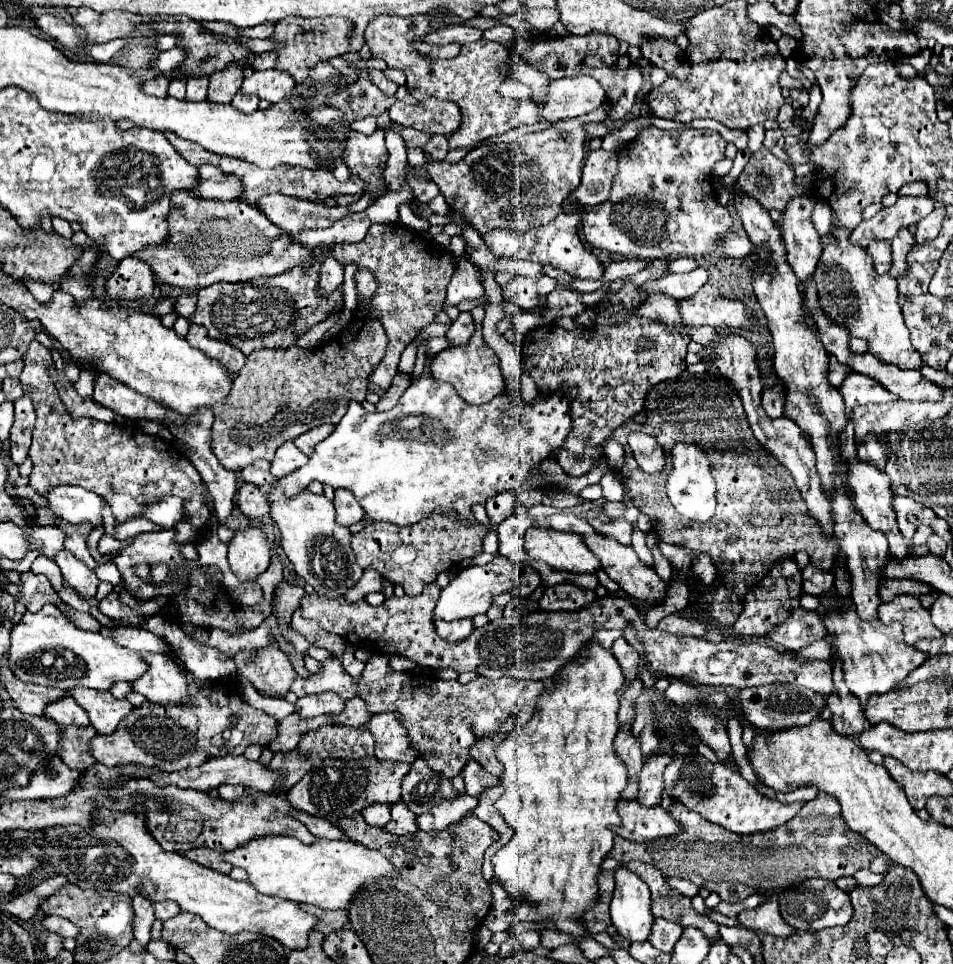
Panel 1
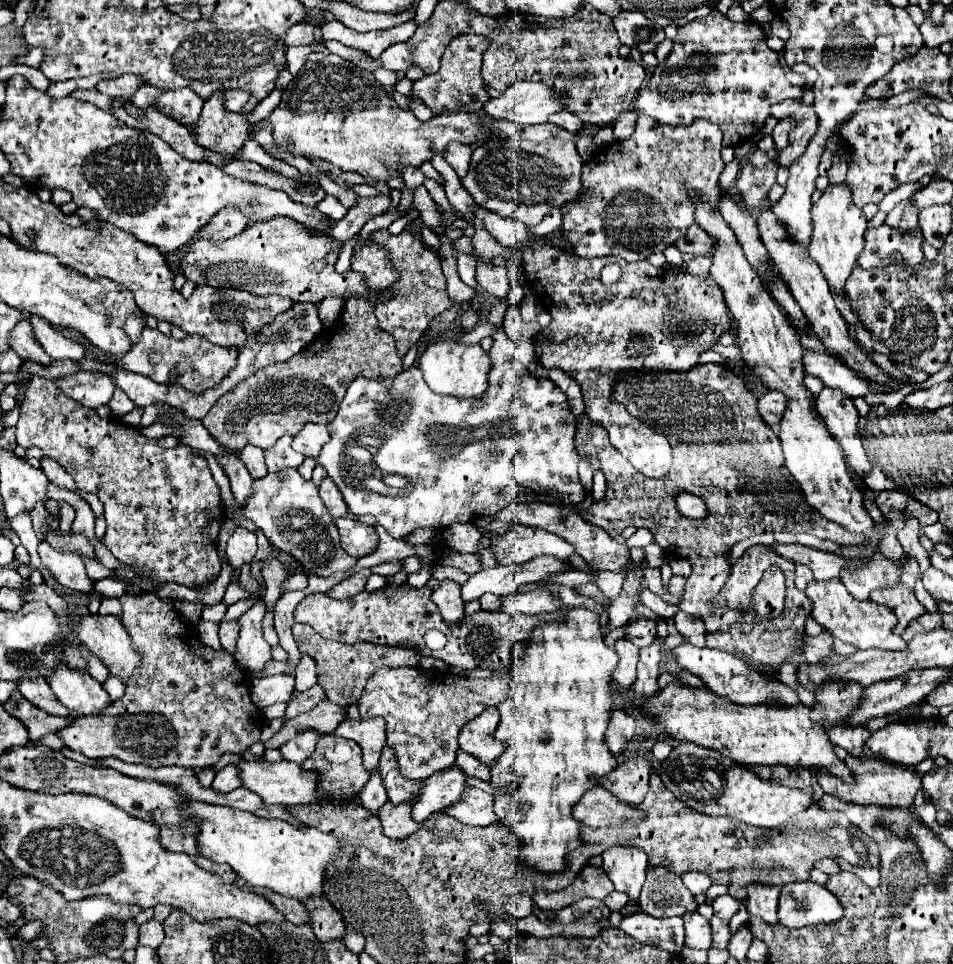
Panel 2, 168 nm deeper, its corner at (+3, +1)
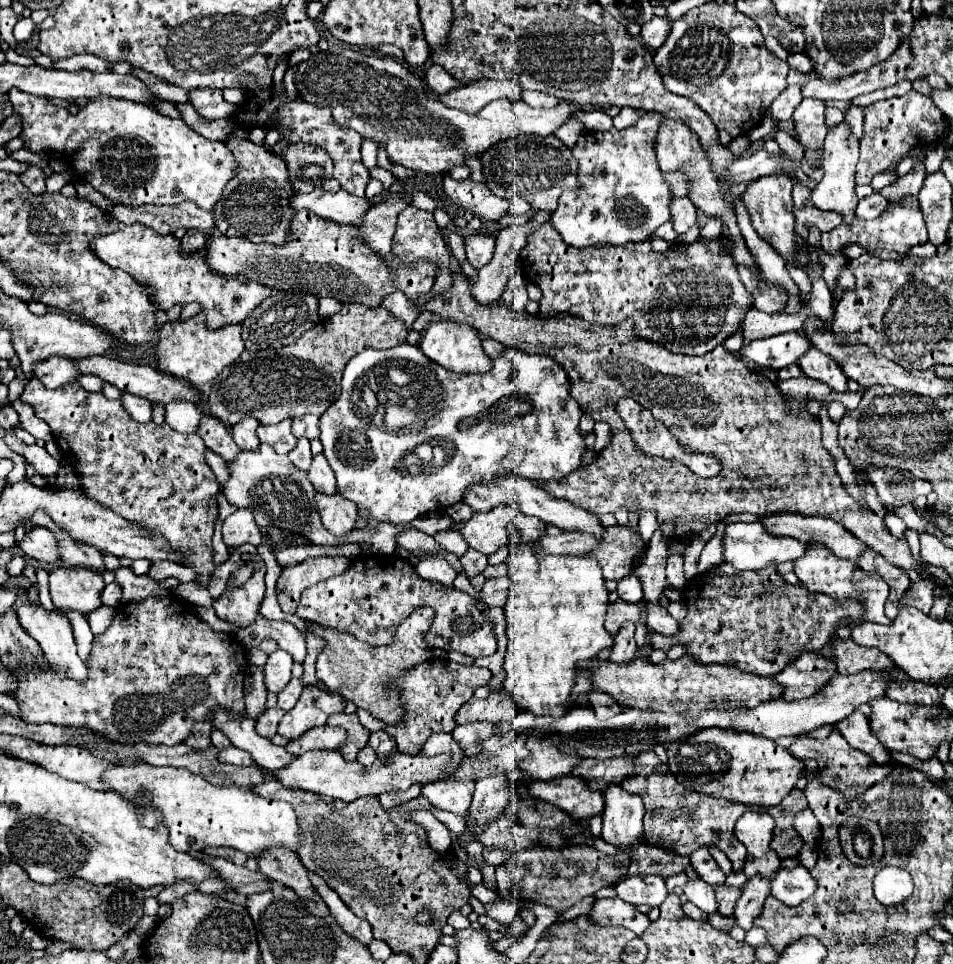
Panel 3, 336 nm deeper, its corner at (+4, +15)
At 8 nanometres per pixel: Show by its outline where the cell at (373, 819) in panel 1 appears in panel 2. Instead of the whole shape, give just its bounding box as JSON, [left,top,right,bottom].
[358,768,388,814]

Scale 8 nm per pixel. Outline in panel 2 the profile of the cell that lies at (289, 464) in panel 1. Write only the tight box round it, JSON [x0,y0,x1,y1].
[264,436,304,472]

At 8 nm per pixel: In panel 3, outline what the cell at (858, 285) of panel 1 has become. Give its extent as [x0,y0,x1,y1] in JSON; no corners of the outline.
[811,124,859,224]

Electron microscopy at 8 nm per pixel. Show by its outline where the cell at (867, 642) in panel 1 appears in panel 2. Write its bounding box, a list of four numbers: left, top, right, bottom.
[806,578,906,650]

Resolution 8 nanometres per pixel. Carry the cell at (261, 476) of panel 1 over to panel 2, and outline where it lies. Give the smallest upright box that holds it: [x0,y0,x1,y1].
[238,444,266,478]

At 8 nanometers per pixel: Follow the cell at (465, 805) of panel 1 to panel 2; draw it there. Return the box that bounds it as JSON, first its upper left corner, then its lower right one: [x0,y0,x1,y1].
[412,764,466,822]

